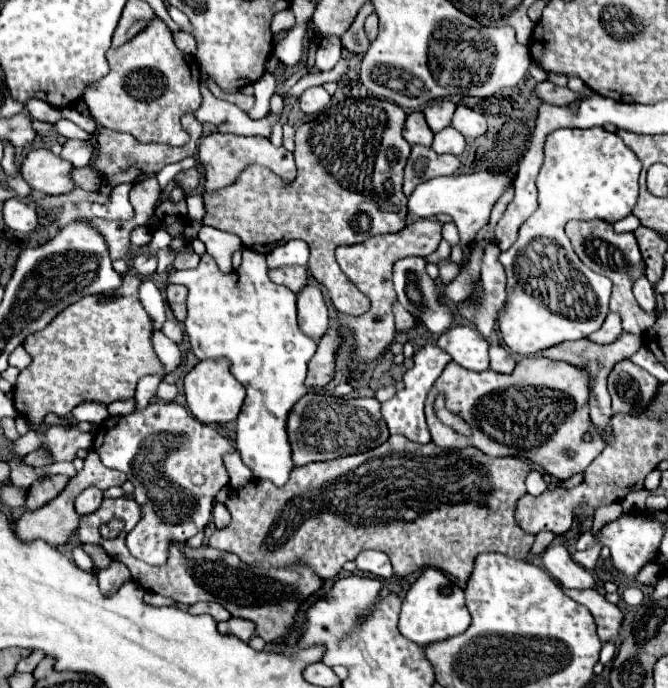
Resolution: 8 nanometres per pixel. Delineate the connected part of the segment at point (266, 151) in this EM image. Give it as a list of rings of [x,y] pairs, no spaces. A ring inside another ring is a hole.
[[[211,134],[211,136],[207,136],[207,138],[201,140],[201,146],[199,146],[199,162],[201,162],[203,170],[205,170],[205,190],[207,192],[215,192],[215,190],[227,188],[231,182],[235,184],[235,180],[243,172],[243,168],[247,168],[251,164],[259,164],[259,166],[265,166],[265,168],[273,170],[287,184],[291,180],[295,180],[293,154],[289,150],[283,150],[283,148],[273,146],[269,142],[269,138],[265,138],[265,136]]]

